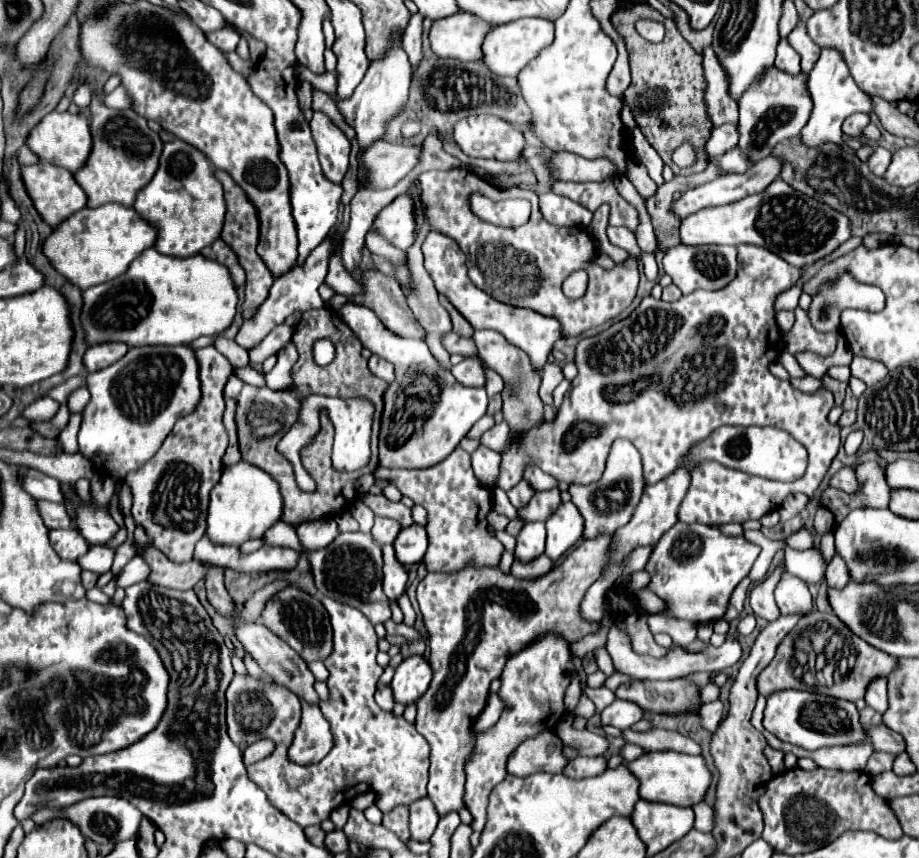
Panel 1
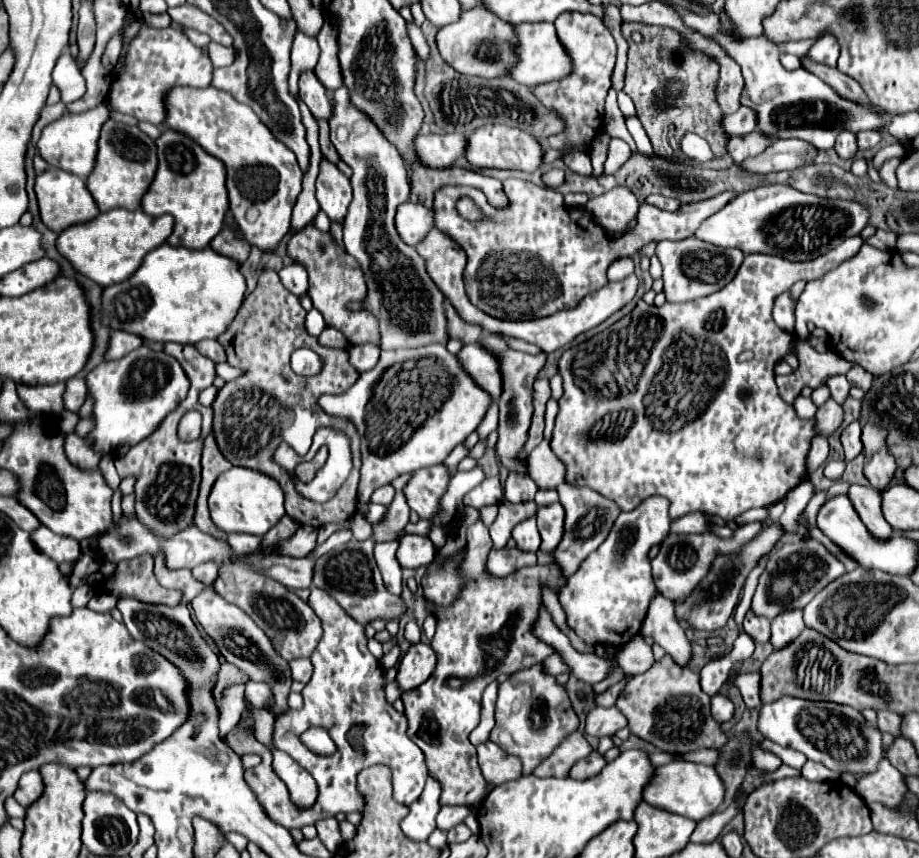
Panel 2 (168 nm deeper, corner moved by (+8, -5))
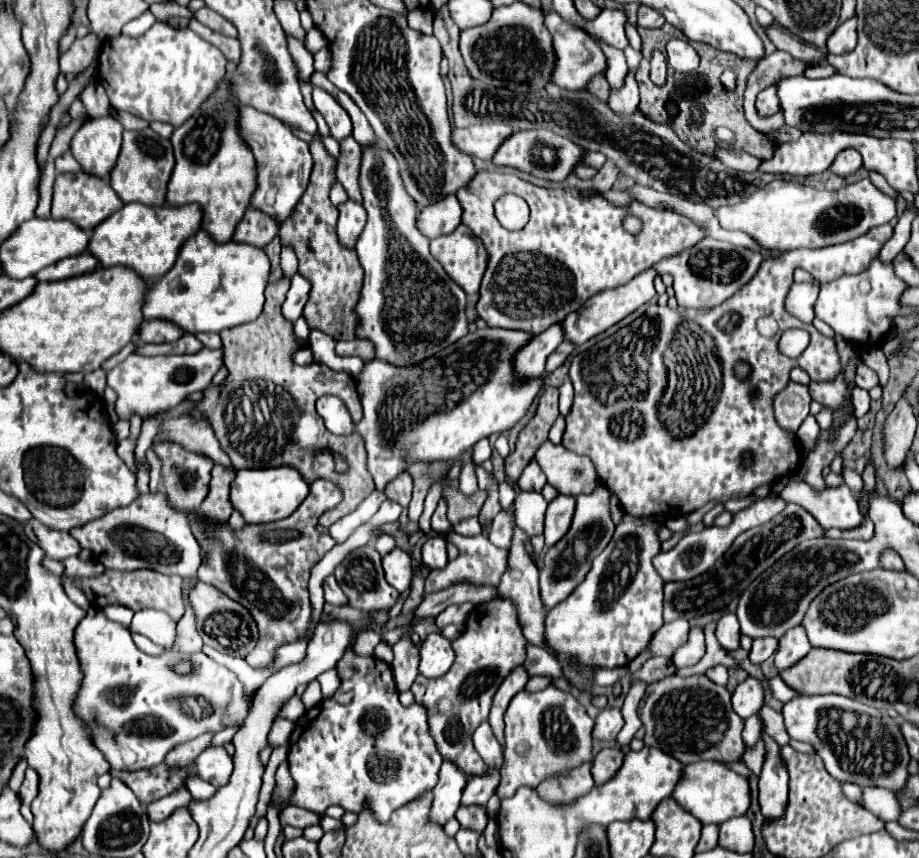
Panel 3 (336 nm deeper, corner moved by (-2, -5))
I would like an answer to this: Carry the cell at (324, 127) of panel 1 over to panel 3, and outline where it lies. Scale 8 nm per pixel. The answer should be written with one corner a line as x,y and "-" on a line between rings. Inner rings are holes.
344,201
338,205
338,211
340,211
340,217
338,217
338,227
336,227
336,233
338,233
338,239
344,247
354,247
358,235
362,233
364,225
366,225
366,211
362,209
362,203
358,201

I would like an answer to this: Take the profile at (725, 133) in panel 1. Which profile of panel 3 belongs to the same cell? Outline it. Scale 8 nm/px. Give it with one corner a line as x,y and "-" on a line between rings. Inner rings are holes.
770,85
768,89
764,89
758,99
756,99
756,109
758,109
758,115
762,117
770,117
770,115
776,115
778,113
778,97
776,97
776,87

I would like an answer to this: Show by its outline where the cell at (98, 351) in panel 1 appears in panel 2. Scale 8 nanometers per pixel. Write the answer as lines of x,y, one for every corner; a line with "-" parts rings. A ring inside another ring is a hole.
114,331
112,337
110,337
110,347
108,347
108,353
106,353
106,361
120,359
120,357
124,357
126,353
138,349
142,343
144,343
144,339
138,337
138,335
134,335
134,333

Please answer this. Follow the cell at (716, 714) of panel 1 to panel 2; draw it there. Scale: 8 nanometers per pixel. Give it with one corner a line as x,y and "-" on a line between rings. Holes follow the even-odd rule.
718,693
712,697
712,713
714,713
714,719
718,719
718,723
726,723
734,715
734,703
728,697

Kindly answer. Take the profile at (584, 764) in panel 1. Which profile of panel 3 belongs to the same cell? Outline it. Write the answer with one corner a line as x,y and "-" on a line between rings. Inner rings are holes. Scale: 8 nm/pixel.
602,749
592,763
592,777
596,785
606,783
608,779
614,777
614,773
620,769
624,761
624,755
620,749

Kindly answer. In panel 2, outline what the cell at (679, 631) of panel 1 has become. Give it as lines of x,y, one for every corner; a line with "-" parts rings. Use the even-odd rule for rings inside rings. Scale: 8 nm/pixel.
668,655
632,679
618,697
616,707
628,719
632,735
670,755
684,755
702,747
720,749
728,743
726,733
710,713
710,697
700,689
698,673
678,667

